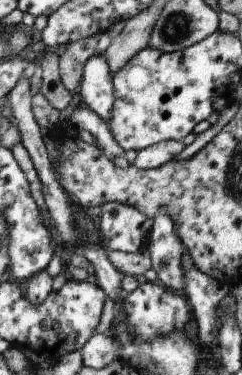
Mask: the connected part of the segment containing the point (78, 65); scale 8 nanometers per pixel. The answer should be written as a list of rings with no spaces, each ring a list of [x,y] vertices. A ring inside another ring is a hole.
[[[98,35],[82,37],[76,41],[70,41],[62,55],[59,56],[57,66],[62,85],[66,89],[75,93],[79,87],[83,67],[86,60],[93,55],[94,48],[98,42]]]

